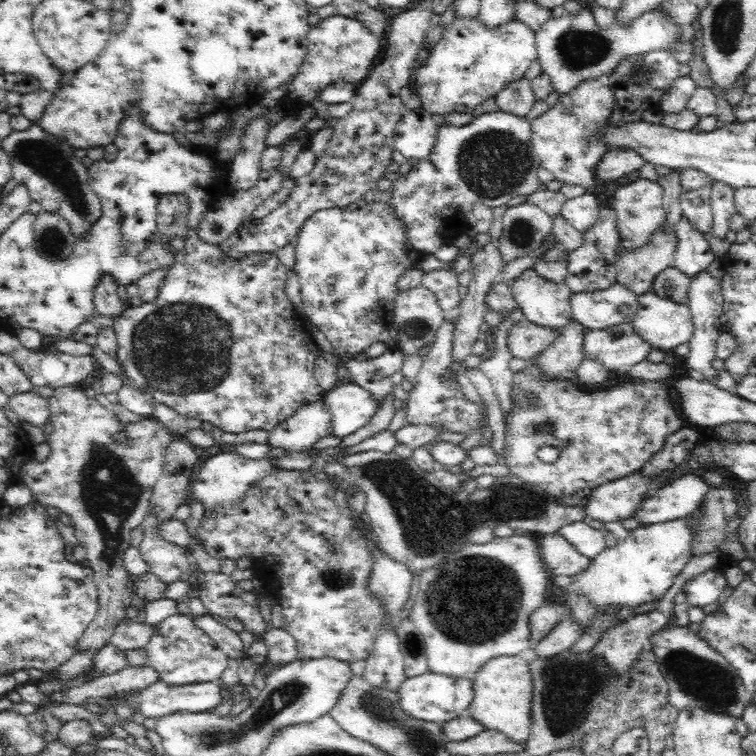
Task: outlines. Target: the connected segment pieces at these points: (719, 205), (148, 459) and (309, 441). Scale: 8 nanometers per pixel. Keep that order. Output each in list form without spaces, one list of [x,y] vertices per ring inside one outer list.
[[[714,181],[712,186],[713,226],[711,233],[718,238],[725,238],[729,222],[737,213],[733,203],[734,189],[727,184]]]
[[[64,386],[53,390],[47,399],[51,414],[48,424],[52,426],[52,433],[47,436],[46,442],[50,445],[51,453],[43,463],[25,463],[19,478],[31,490],[34,503],[58,508],[70,516],[76,537],[87,552],[86,563],[94,571],[100,606],[96,618],[88,625],[74,650],[89,650],[95,655],[106,644],[111,643],[116,625],[125,618],[126,608],[134,601],[129,574],[123,565],[124,554],[131,546],[132,530],[140,526],[148,514],[153,488],[164,470],[164,456],[168,444],[172,442],[172,435],[170,430],[152,418],[142,418],[134,424],[120,422],[113,412],[106,410],[96,398],[88,398],[85,390],[78,386]]]
[[[318,400],[312,404],[299,408],[294,415],[281,422],[269,431],[268,445],[274,448],[282,448],[287,454],[294,454],[294,452],[308,452],[314,449],[314,446],[326,438],[332,436],[332,413],[328,405],[324,401]]]

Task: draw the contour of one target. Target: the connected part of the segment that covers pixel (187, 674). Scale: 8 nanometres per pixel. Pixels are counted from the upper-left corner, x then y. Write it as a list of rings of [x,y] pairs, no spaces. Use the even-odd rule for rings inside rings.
[[[173,614],[157,625],[145,646],[147,665],[156,671],[157,678],[168,686],[188,686],[219,680],[226,668],[227,656],[217,647],[216,641],[198,630],[189,616]]]

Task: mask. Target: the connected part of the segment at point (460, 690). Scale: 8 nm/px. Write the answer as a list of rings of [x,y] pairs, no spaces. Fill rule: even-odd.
[[[430,671],[418,676],[406,677],[395,693],[397,694],[397,706],[406,716],[414,720],[438,724],[467,715],[467,706],[473,697],[470,680],[434,674]]]

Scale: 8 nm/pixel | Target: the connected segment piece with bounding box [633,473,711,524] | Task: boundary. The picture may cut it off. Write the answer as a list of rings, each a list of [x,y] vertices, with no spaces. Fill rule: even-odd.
[[[684,473],[641,502],[633,516],[648,524],[686,518],[697,510],[710,489],[698,474]]]

